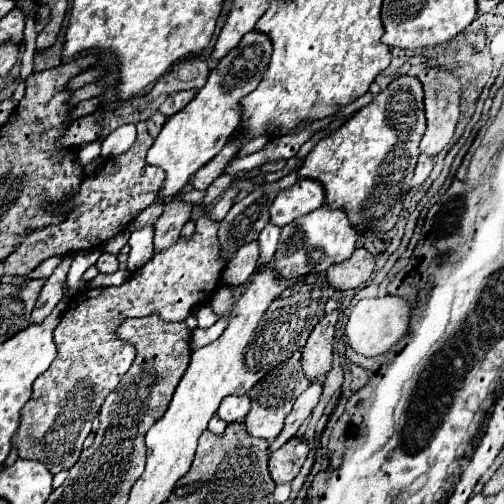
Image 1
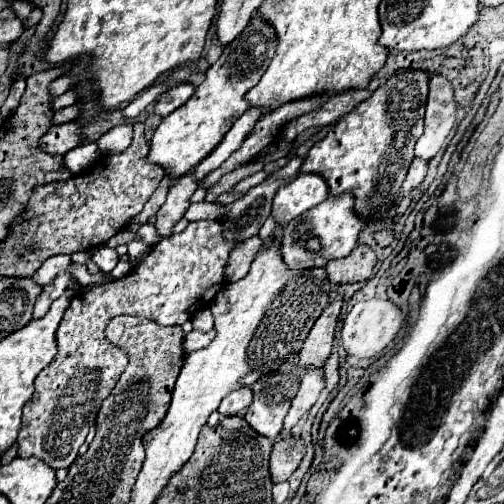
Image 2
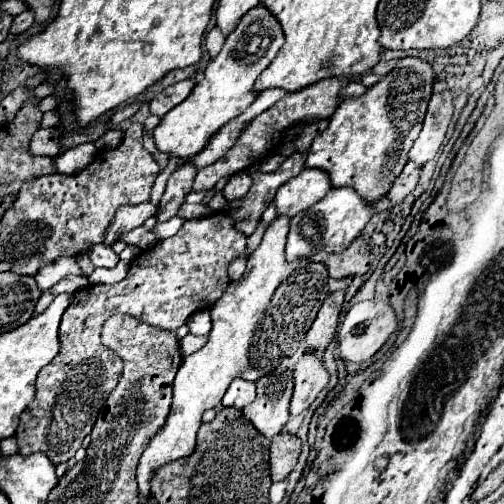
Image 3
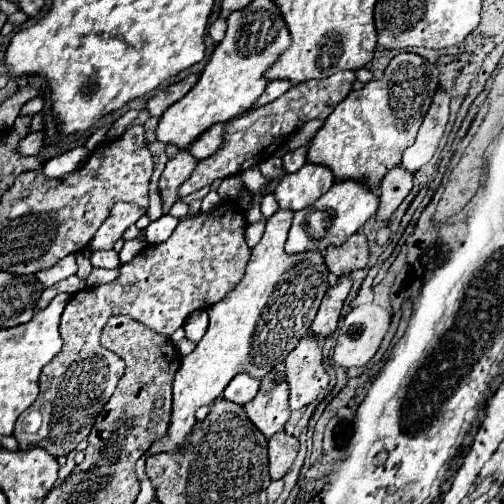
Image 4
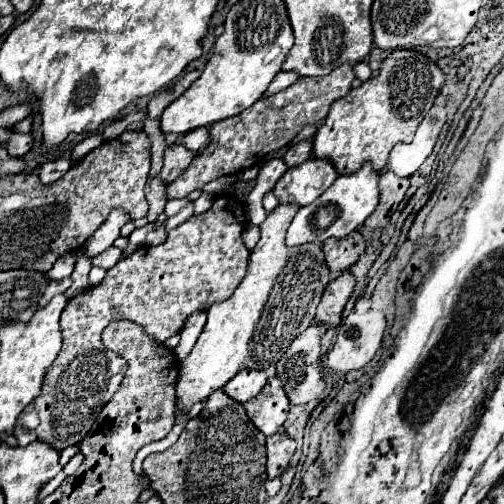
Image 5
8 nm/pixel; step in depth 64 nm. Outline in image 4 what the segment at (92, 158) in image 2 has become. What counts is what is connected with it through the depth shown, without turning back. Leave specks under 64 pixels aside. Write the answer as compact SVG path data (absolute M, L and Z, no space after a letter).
M78 146L78 148L72 148L56 158L50 158L46 164L44 164L44 176L48 178L58 178L62 174L70 174L74 170L80 168L80 164L86 164L90 152L84 148L84 146Z

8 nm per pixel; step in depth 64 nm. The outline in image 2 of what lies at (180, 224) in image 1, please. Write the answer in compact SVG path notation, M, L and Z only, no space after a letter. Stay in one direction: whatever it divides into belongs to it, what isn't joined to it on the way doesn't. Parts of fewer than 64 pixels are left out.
M190 174L184 176L184 180L178 180L176 184L172 184L166 202L160 206L160 210L156 214L154 226L158 230L158 240L172 236L172 228L180 218L184 218L184 212L190 206L190 196L194 194L196 188L198 188L198 184L194 182L194 178Z

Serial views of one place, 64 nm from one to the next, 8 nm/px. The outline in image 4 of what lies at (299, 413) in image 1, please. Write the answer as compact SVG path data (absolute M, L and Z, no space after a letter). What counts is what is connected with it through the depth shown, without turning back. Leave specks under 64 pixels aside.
M304 336L286 356L286 380L290 386L290 410L300 410L316 400L328 386L328 374L322 362L322 348L314 336Z

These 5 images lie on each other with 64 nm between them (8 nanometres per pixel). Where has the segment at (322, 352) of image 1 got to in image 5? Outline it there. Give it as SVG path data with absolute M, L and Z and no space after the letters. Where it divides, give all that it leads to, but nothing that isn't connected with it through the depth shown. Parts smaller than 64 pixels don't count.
M342 272L336 280L332 280L328 284L328 288L324 290L324 296L318 304L316 318L314 318L320 326L336 328L340 324L344 304L348 302L348 298L354 290L354 284L356 284L356 280L350 272Z

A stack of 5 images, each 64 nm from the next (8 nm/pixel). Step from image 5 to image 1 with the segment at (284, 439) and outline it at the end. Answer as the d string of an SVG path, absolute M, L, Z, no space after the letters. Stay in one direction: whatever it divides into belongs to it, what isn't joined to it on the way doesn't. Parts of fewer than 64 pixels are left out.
M300 438L288 440L288 444L284 444L284 448L276 450L270 456L268 468L270 468L272 480L276 484L290 484L298 476L302 464L306 462L308 450L310 448L304 440L300 440Z

